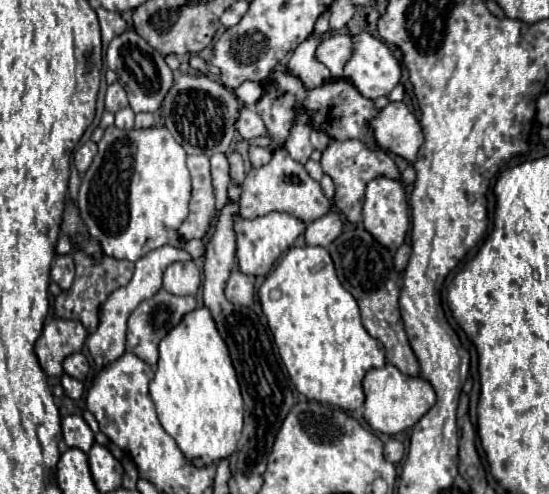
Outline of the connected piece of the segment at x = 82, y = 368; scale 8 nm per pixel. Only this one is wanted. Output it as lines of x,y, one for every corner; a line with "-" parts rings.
74,353
74,355
66,357
64,373
68,373
74,379
84,381
90,375
90,365
88,365
88,361
86,361
86,357
82,353

